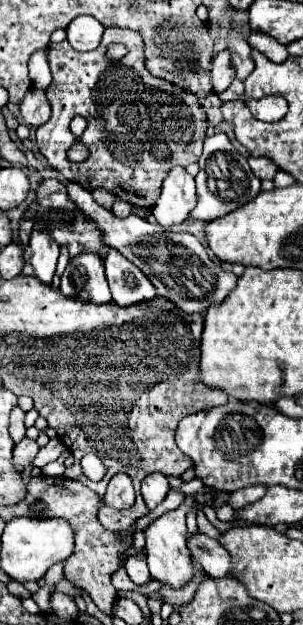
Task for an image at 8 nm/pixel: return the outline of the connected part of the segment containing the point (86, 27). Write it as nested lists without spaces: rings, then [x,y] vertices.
[[[79,16],[75,18],[69,26],[67,26],[67,42],[79,50],[95,50],[101,44],[101,36],[103,36],[103,26],[95,20],[95,18],[87,18],[87,16]]]

